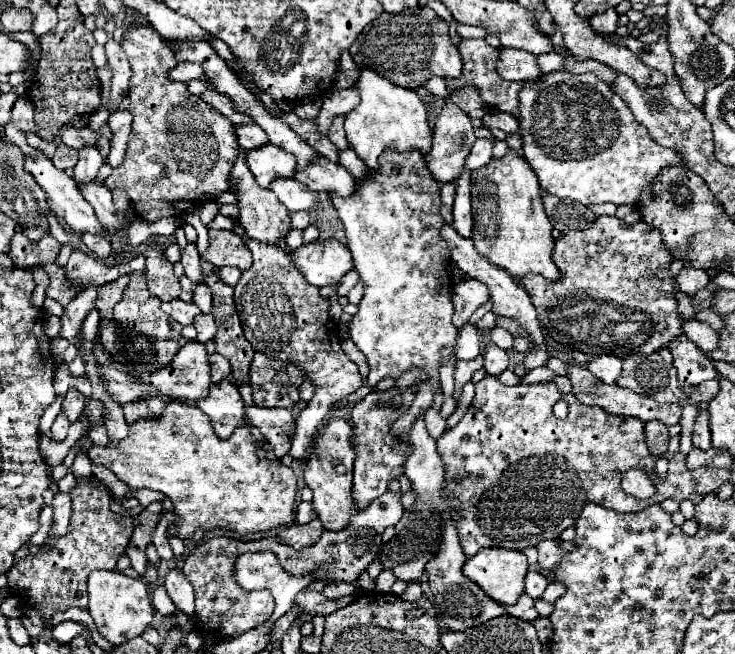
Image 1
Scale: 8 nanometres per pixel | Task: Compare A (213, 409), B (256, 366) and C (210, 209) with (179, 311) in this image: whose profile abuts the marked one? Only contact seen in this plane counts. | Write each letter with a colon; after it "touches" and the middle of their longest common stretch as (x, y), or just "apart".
A: apart
B: apart
C: apart

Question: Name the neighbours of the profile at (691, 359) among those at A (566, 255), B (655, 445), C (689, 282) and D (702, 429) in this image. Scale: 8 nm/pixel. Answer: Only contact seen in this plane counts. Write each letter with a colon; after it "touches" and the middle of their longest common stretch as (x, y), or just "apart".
A: touches (674, 338)
B: apart
C: apart
D: apart

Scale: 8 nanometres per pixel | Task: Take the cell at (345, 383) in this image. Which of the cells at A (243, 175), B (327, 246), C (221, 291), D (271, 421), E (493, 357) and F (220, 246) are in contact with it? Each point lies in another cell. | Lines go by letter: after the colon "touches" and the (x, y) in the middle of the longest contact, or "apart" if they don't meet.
A: touches (261, 242)
B: touches (301, 272)
C: touches (240, 322)
D: touches (292, 436)
E: apart
F: touches (249, 254)

